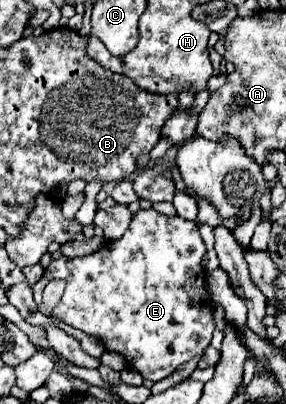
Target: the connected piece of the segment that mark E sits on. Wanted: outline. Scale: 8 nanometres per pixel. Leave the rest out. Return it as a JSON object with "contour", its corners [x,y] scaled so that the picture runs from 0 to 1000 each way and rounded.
{"contour":[[[490,517],[462,537],[448,572],[420,592],[350,611],[301,636],[245,641],[210,631],[203,641],[182,641],[161,681],[112,710],[119,745],[140,755],[140,720],[182,686],[231,696],[210,750],[182,770],[168,770],[168,780],[350,839],[378,869],[420,874],[448,894],[448,903],[469,908],[503,938],[545,948],[587,933],[622,903],[650,899],[657,889],[706,884],[720,859],[734,854],[748,824],[748,785],[741,740],[720,715],[706,661],[713,626],[720,606],[678,547],[650,547],[636,537],[580,537],[545,527],[538,517]]]}

